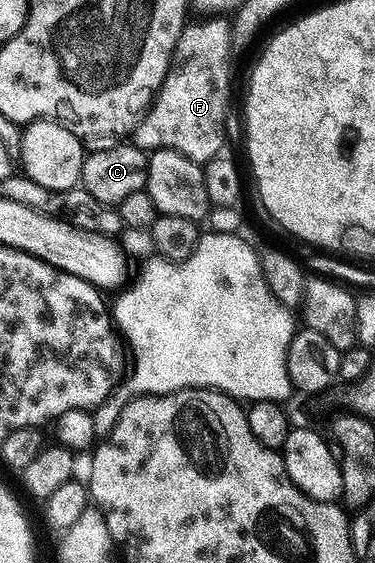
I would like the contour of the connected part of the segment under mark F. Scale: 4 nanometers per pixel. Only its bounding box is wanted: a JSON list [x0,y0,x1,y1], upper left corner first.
[133,17,236,165]

